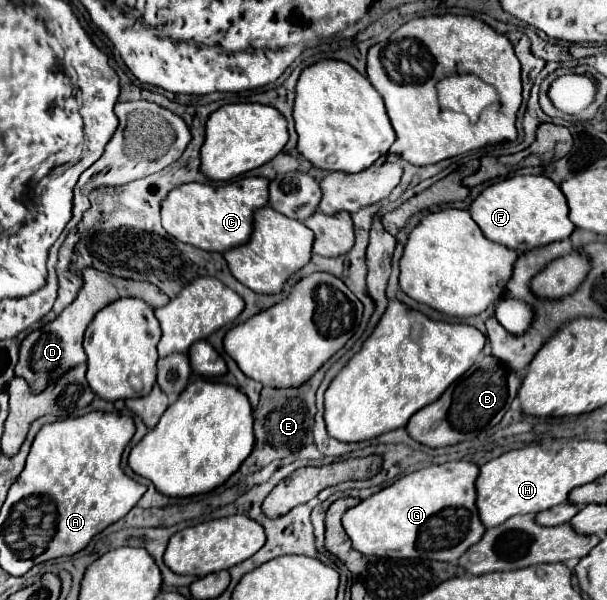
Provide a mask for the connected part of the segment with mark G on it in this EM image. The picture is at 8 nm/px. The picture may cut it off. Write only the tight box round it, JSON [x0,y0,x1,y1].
[342,462,484,562]

